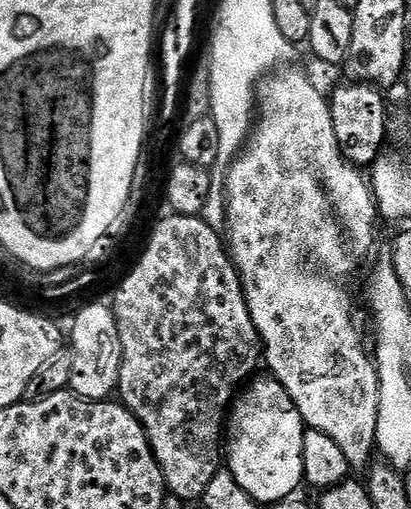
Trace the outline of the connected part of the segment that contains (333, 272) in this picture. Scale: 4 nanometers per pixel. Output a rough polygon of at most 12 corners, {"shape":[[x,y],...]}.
{"shape":[[303,68],[222,184],[267,372],[349,470],[380,380],[348,288],[376,199]]}

